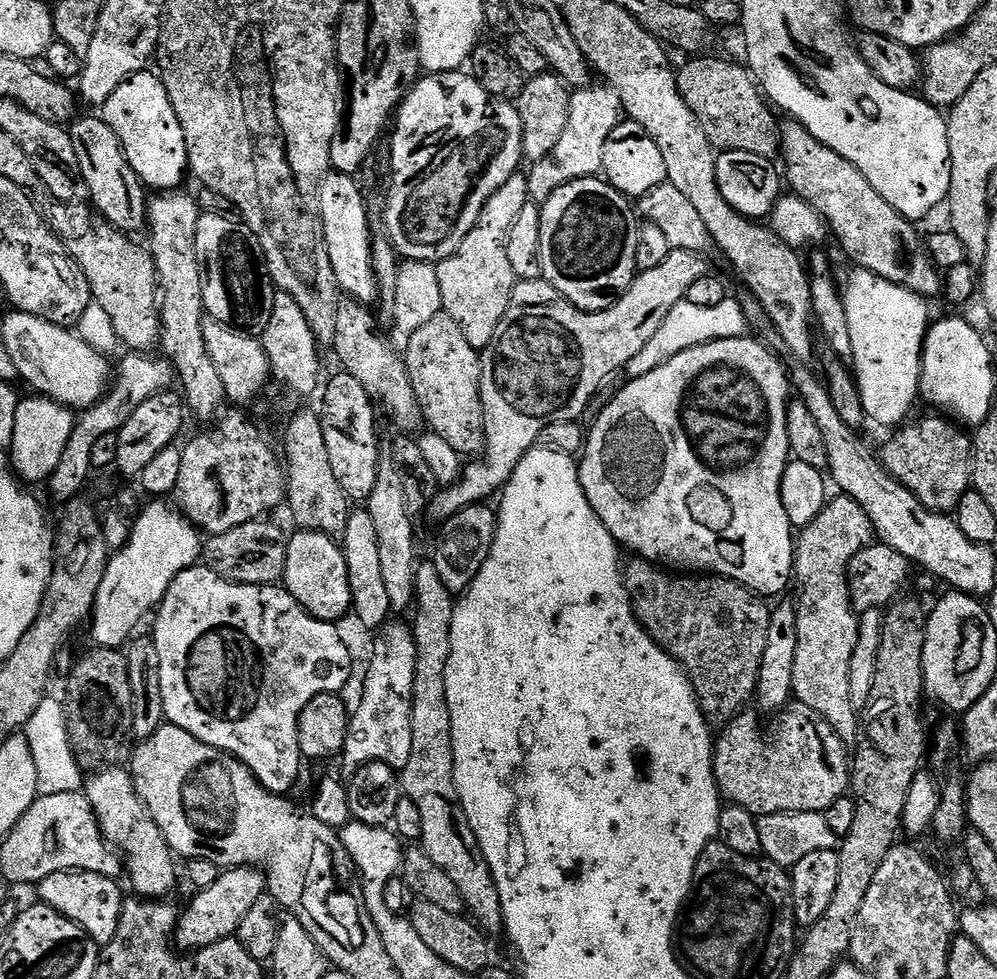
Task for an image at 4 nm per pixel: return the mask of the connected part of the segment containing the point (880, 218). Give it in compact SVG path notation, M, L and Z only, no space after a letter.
M788 122L782 128L783 156L788 163L787 187L789 184L789 189L822 217L856 268L870 270L925 298L941 295L941 269L932 260L925 237L916 233L917 225L898 214L842 154L818 142L801 124Z

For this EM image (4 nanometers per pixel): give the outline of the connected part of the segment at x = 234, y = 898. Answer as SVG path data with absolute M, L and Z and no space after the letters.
M255 866L230 868L221 871L214 886L206 886L195 893L196 897L188 904L188 909L181 911L174 933L174 944L180 950L205 948L214 942L231 940L235 937L242 918L254 907L260 896L265 895L266 881L264 873Z

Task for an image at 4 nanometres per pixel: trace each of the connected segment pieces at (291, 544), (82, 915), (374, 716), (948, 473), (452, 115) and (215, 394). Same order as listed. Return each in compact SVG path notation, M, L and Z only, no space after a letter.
M296 530L288 536L282 584L314 618L340 622L344 615L352 612L350 574L346 570L344 549L324 532Z
M69 870L66 872L55 872L46 878L42 878L38 885L39 903L50 906L58 910L70 922L82 926L86 934L95 944L105 945L114 938L114 933L118 931L118 918L122 914L125 893L120 893L120 888L116 885L117 881L111 876L103 876L97 872L86 872L83 870Z
M393 619L375 633L364 689L360 692L360 705L354 708L348 722L342 753L345 773L357 772L370 762L386 762L386 766L397 770L404 769L406 762L410 762L416 643L411 627L400 620L403 619Z
M934 415L925 420L913 419L893 431L889 435L893 436L884 444L882 463L889 474L919 496L929 510L952 514L972 484L972 442L963 427L943 415Z
M467 71L433 72L412 85L411 92L404 97L403 104L395 113L394 127L391 132L392 157L389 158L388 164L392 167L392 181L388 184L388 201L384 204L384 224L388 227L387 239L391 240L393 247L404 260L439 262L450 258L456 253L458 246L462 246L462 238L466 238L466 234L470 234L470 230L474 230L488 199L502 186L506 186L506 182L510 182L512 176L521 171L520 164L522 165L524 160L524 147L522 146L524 131L522 130L522 118L518 114L515 103L511 100L496 99L495 96L491 96L479 80Z
M184 190L153 195L148 206L148 224L152 228L150 251L156 261L158 277L162 352L172 362L187 407L196 411L198 419L215 421L216 411L226 404L226 395L218 366L214 366L210 350L206 350L204 337L206 277L202 271L202 253L196 246L201 215L197 197L187 196Z

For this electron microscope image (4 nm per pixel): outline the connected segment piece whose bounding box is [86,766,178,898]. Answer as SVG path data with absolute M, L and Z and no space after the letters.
M113 766L91 773L86 780L86 795L104 839L119 849L126 861L126 876L128 872L136 891L133 893L140 898L167 897L167 892L176 884L178 860L158 826L148 817L148 809L136 792L131 771L124 766Z

